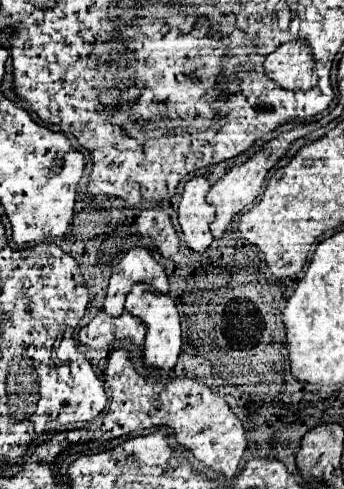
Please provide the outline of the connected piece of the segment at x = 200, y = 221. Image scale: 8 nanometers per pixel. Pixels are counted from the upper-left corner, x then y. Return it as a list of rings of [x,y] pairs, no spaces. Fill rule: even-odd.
[[[196,176],[188,180],[178,206],[178,222],[184,242],[192,252],[198,254],[204,254],[212,244],[210,224],[214,222],[214,208],[212,204],[206,204],[208,190],[210,184],[206,178]]]

